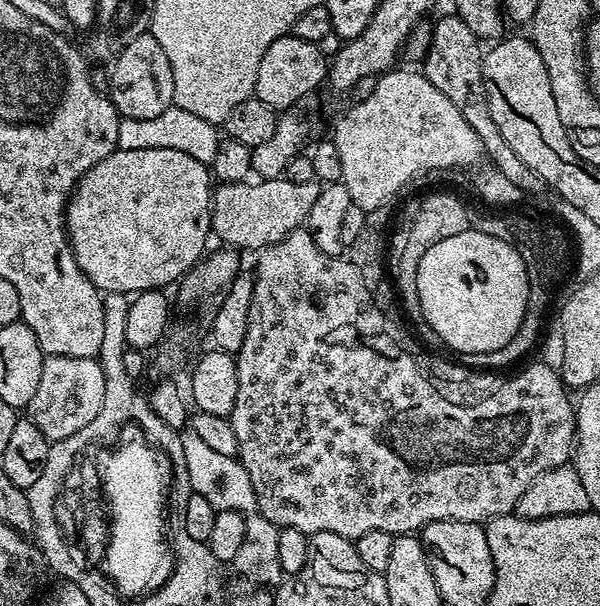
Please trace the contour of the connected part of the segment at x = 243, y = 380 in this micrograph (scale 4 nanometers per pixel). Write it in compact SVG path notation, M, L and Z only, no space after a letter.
M306 230L292 232L282 242L272 244L263 249L256 260L254 271L254 294L250 302L250 322L246 326L246 342L242 342L242 350L235 353L238 370L238 398L234 398L234 410L231 422L234 426L236 451L240 465L250 474L250 486L254 486L254 494L258 498L260 513L277 528L293 528L306 533L329 532L342 534L350 541L370 530L386 530L393 534L416 534L430 522L439 520L461 520L462 522L487 522L496 516L506 516L516 512L516 504L530 490L530 482L546 470L563 468L573 459L576 447L576 409L569 389L561 380L561 373L548 364L532 364L529 368L519 369L515 373L516 384L512 384L512 392L504 392L504 400L488 400L484 404L484 412L480 408L468 408L468 412L460 412L460 408L452 408L452 404L444 404L420 376L423 367L412 368L417 359L413 353L403 352L400 348L392 348L384 336L384 316L376 305L373 289L362 282L358 270L351 259L337 258L320 252Z

